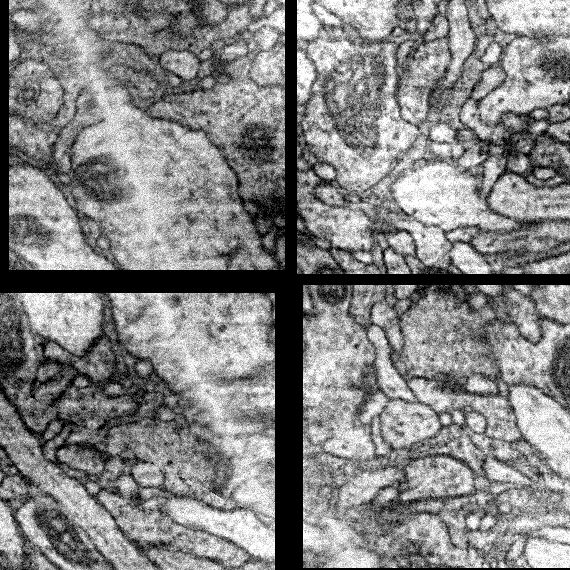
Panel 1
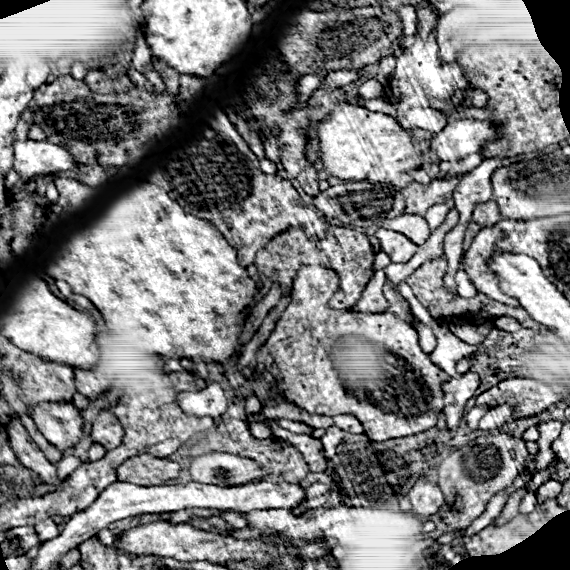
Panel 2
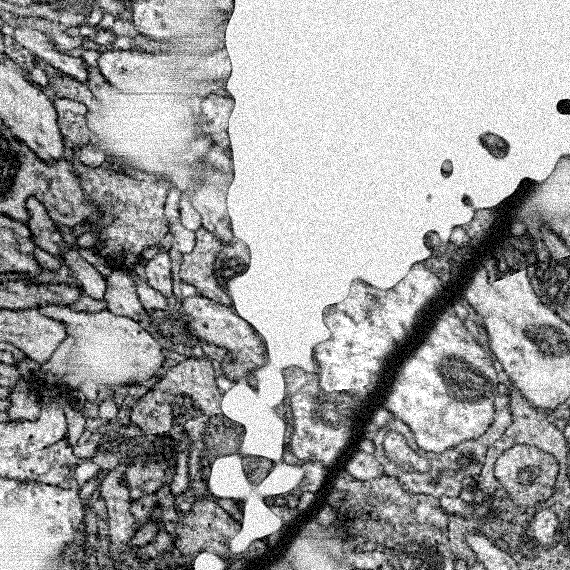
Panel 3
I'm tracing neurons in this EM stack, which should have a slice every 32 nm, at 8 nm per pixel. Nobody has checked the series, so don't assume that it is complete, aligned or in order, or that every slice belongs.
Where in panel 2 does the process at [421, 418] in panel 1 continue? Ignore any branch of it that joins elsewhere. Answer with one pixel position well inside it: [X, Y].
[457, 392]

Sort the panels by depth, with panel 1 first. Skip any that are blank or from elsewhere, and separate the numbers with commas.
1, 3, 2

